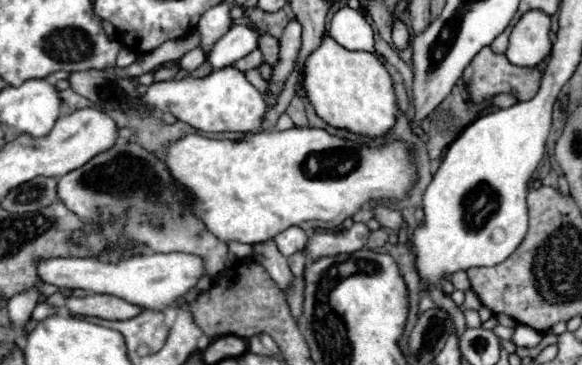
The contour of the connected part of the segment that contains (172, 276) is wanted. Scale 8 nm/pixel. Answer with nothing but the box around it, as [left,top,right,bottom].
[38,253,204,311]

